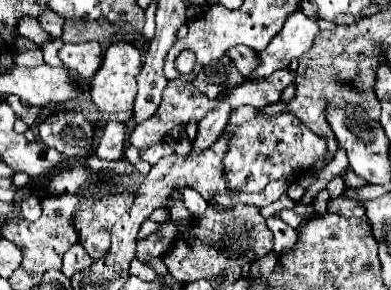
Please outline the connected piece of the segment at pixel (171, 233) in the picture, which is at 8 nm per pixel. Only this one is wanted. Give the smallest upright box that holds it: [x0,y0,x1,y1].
[135,221,175,263]

